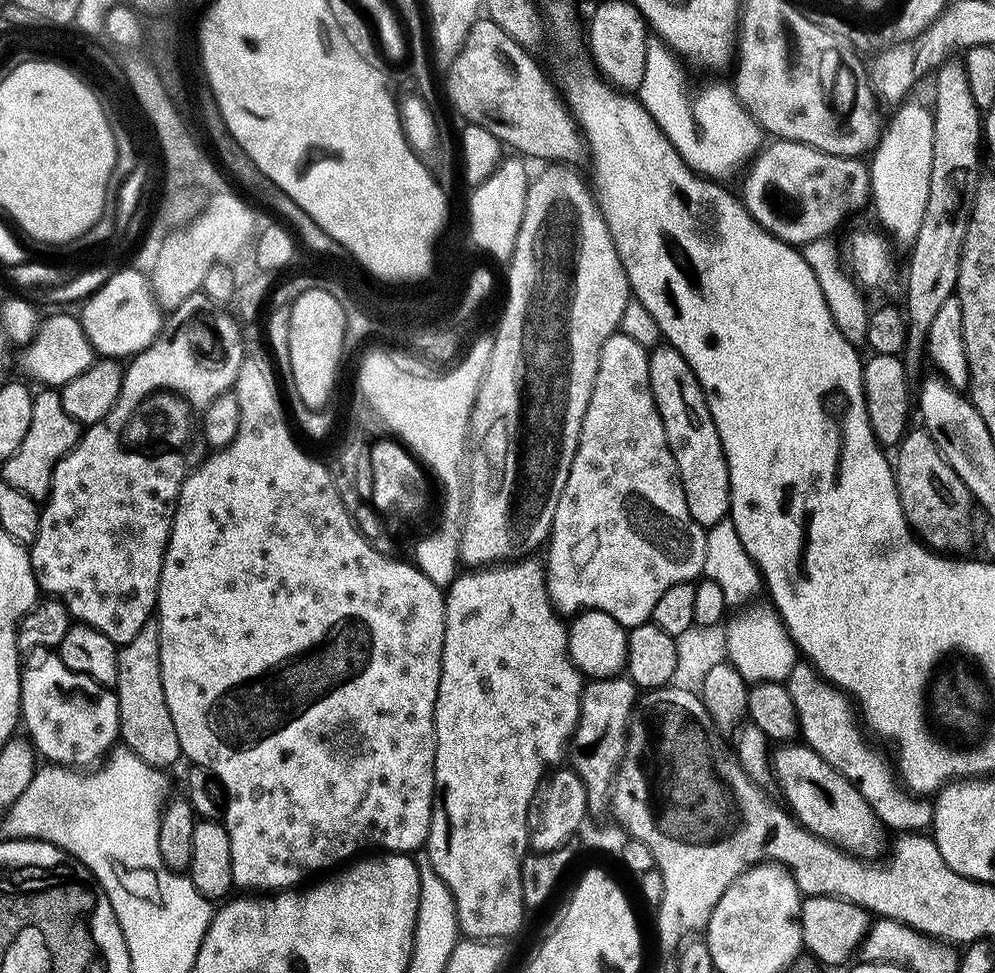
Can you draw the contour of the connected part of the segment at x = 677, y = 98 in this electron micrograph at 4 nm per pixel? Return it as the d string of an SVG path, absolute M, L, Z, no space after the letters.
M649 39L646 50L646 75L638 90L638 99L658 122L662 134L670 138L674 150L686 166L709 179L726 180L736 167L747 165L760 151L766 133L742 106L735 91L724 84L708 84L691 96L688 93L688 72L685 61L663 40Z

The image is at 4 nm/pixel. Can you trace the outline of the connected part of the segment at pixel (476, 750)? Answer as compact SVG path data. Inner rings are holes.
M525 558L464 571L461 571L456 579L448 585L444 598L446 634L442 646L442 674L438 682L438 698L434 710L434 722L436 723L436 757L434 758L436 796L432 800L432 821L428 831L426 850L430 854L430 862L434 862L434 870L438 870L438 878L442 878L442 882L446 882L446 886L454 898L461 933L469 939L492 942L504 940L506 939L504 937L512 935L521 926L524 915L526 915L524 899L522 898L520 864L524 861L530 848L530 813L533 811L538 789L549 771L548 764L556 766L563 761L560 760L563 756L565 759L566 745L569 743L572 731L576 729L576 723L578 722L580 695L586 680L581 672L576 669L571 658L568 657L568 630L565 621L560 621L563 619L558 615L556 607L552 605L552 600L548 597L546 568L541 561L539 564L536 558Z

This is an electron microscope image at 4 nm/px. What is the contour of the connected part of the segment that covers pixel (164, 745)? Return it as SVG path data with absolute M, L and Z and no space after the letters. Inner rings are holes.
M150 622L130 638L130 642L119 645L116 653L118 678L114 691L118 698L120 715L119 739L123 747L129 748L142 762L157 770L168 770L171 764L182 760L178 734L174 734L174 722L170 722L170 710L166 710L166 694L162 694L160 673L160 625Z

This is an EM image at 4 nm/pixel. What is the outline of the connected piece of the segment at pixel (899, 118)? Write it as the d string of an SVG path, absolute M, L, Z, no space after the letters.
M901 103L889 120L887 117L886 127L870 153L868 164L868 177L872 187L870 208L876 211L876 216L880 219L879 227L893 241L896 239L904 246L914 243L918 230L921 229L922 218L925 217L934 141L933 109L927 103L908 103Z

